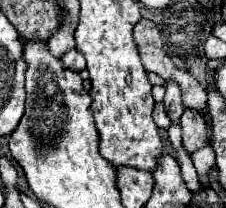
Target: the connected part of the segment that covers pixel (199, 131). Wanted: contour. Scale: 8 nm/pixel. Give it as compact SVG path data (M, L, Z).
M186 109L182 119L180 119L180 127L182 127L182 143L184 143L184 149L188 153L194 153L196 149L208 145L206 119L200 111Z

